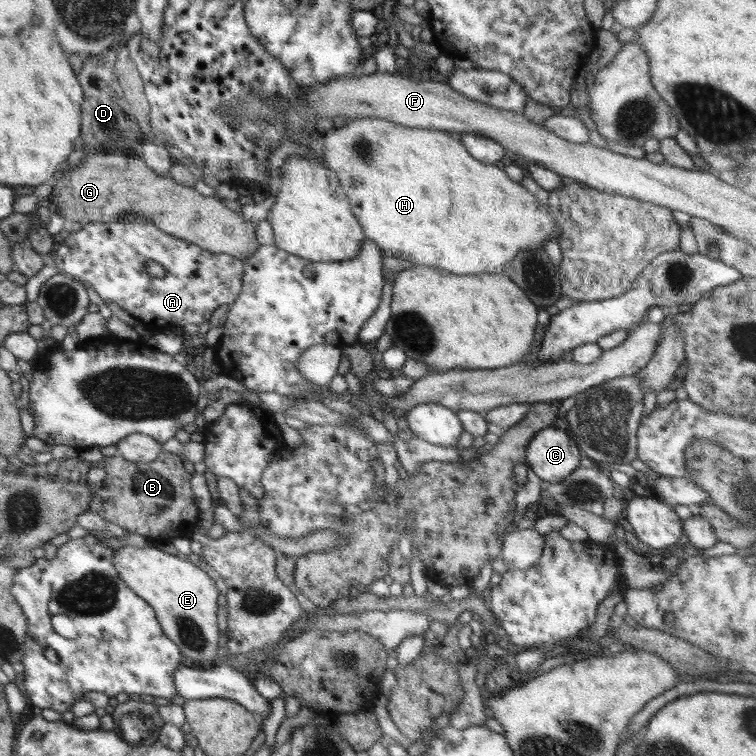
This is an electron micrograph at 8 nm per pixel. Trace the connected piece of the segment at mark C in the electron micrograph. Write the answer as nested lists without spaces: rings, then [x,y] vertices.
[[[540,430],[527,447],[525,461],[542,481],[558,483],[571,476],[580,465],[582,453],[565,430]]]

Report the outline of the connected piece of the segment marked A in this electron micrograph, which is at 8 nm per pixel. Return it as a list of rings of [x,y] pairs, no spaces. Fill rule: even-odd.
[[[136,213],[126,214],[118,221],[90,222],[76,232],[67,229],[58,239],[50,258],[56,264],[58,274],[80,282],[87,290],[94,288],[102,300],[116,302],[142,324],[156,324],[157,331],[172,330],[186,324],[199,325],[208,321],[216,308],[224,304],[232,306],[241,290],[244,272],[244,263],[238,258],[210,252],[197,244],[169,235]],[[148,260],[158,262],[166,270],[166,275],[160,278],[151,276],[144,269]]]

